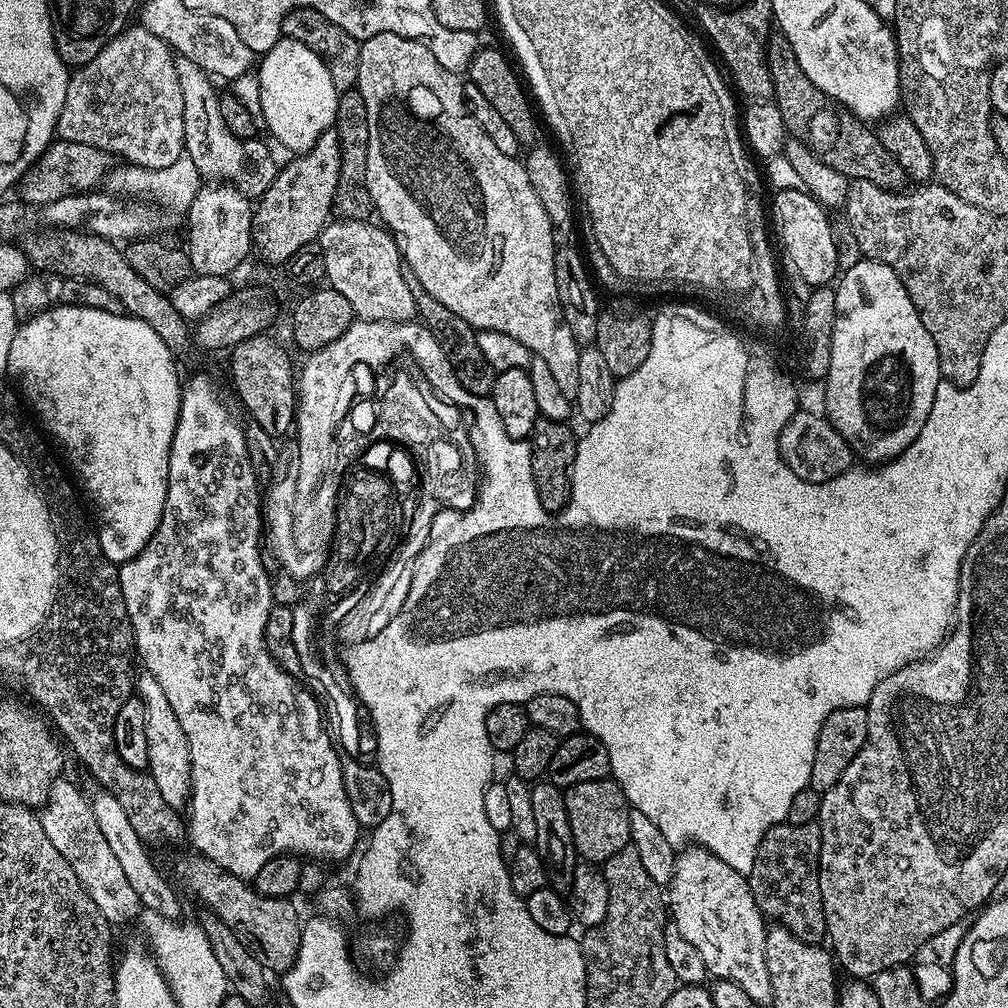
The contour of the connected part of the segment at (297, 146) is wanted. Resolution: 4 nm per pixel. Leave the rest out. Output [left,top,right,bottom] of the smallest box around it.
[258,38,339,154]

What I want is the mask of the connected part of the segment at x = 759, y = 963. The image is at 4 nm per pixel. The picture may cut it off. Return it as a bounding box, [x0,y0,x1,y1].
[670,846,772,1006]

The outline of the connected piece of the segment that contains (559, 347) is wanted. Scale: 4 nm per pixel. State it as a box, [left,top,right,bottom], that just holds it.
[356,31,581,398]

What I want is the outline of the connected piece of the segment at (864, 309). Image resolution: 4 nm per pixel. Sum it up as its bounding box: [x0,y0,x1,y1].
[824,258,942,462]

